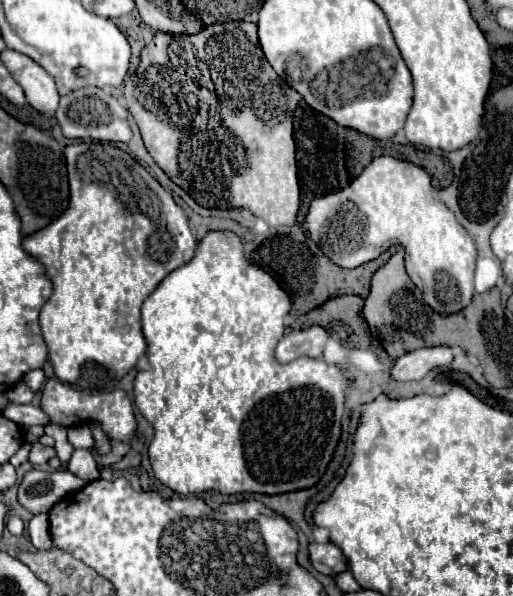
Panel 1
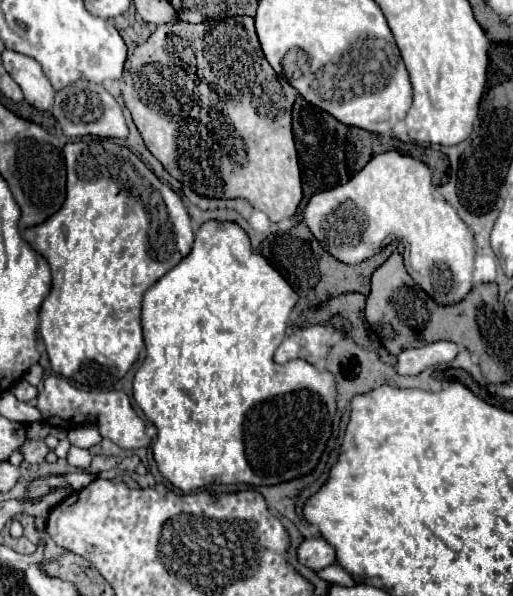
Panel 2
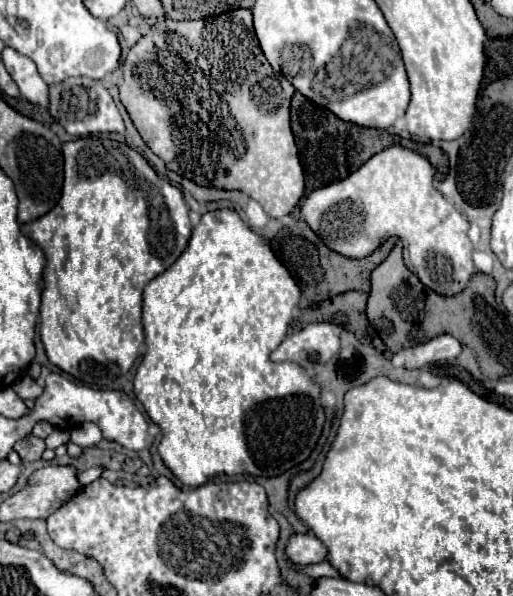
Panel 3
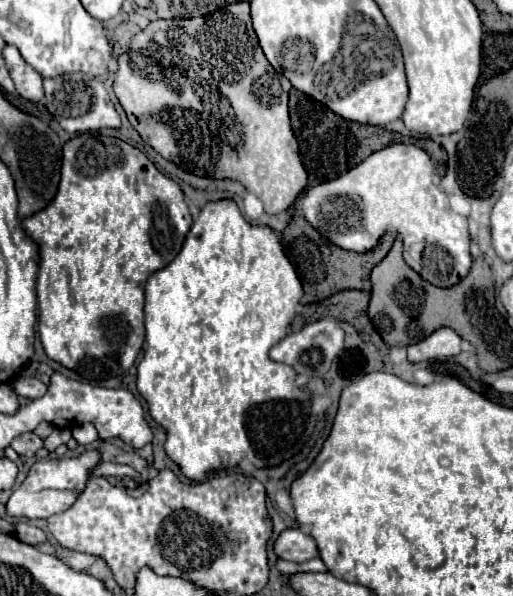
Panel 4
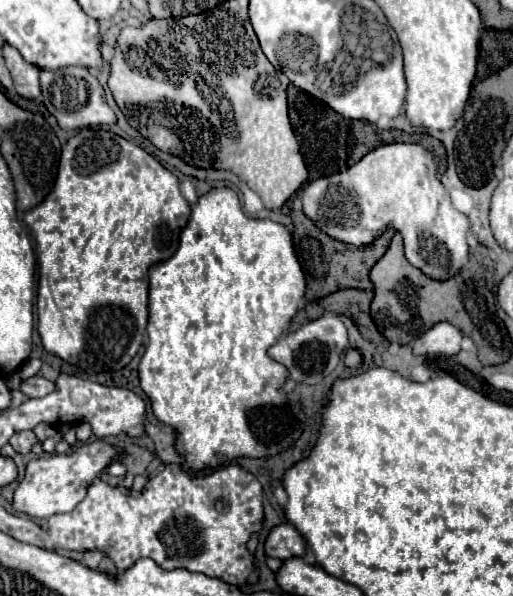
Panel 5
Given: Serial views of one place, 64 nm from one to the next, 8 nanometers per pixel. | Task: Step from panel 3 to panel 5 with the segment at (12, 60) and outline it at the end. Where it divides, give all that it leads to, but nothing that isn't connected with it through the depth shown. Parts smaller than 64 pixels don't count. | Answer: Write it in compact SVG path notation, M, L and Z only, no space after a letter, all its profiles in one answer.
M10 44L2 46L2 56L8 64L10 74L12 74L16 92L24 98L36 98L40 94L40 84L38 84L38 72L40 70L34 64L26 62L22 58L22 54Z

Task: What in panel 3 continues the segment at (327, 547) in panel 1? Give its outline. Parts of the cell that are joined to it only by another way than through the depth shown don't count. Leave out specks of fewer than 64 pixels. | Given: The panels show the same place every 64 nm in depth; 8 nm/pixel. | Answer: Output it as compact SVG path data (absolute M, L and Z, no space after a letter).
M292 534L286 544L286 556L294 564L314 564L326 558L326 548L312 534Z

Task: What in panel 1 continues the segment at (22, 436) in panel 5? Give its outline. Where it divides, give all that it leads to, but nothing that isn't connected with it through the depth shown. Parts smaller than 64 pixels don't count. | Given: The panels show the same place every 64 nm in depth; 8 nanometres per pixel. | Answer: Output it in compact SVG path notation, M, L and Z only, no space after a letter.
M34 442L34 444L32 444L32 450L30 450L30 458L28 458L28 460L30 460L34 466L38 466L38 464L48 462L54 454L56 454L56 452L54 452L54 448L48 448L48 446L40 444L40 442Z

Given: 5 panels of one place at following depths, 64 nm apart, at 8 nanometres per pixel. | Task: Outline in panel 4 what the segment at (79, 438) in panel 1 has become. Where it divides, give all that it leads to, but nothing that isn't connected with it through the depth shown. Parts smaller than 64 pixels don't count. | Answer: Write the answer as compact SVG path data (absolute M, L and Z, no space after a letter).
M84 422L84 424L80 426L80 444L88 446L88 444L92 444L96 438L98 438L96 428L94 428L90 422Z

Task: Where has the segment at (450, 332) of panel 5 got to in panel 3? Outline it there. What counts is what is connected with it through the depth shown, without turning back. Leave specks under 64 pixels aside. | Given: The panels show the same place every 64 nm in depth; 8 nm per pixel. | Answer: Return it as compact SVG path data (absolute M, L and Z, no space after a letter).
M440 334L434 336L432 340L406 348L406 368L420 368L430 362L440 362L440 360L454 360L462 350L462 344L452 336L452 334Z

